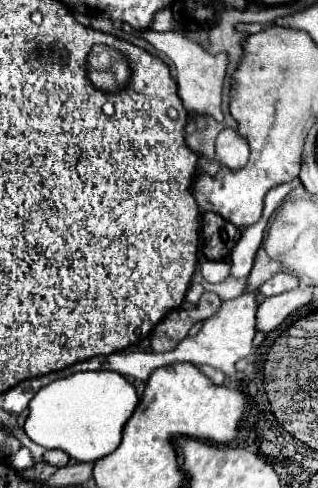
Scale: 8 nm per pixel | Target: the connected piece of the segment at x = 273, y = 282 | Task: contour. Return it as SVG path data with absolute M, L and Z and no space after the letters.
M276 274L274 278L270 278L268 282L262 284L260 294L270 298L270 296L276 296L276 294L282 294L282 292L290 292L294 288L298 288L298 280L294 276L290 276L290 274Z

